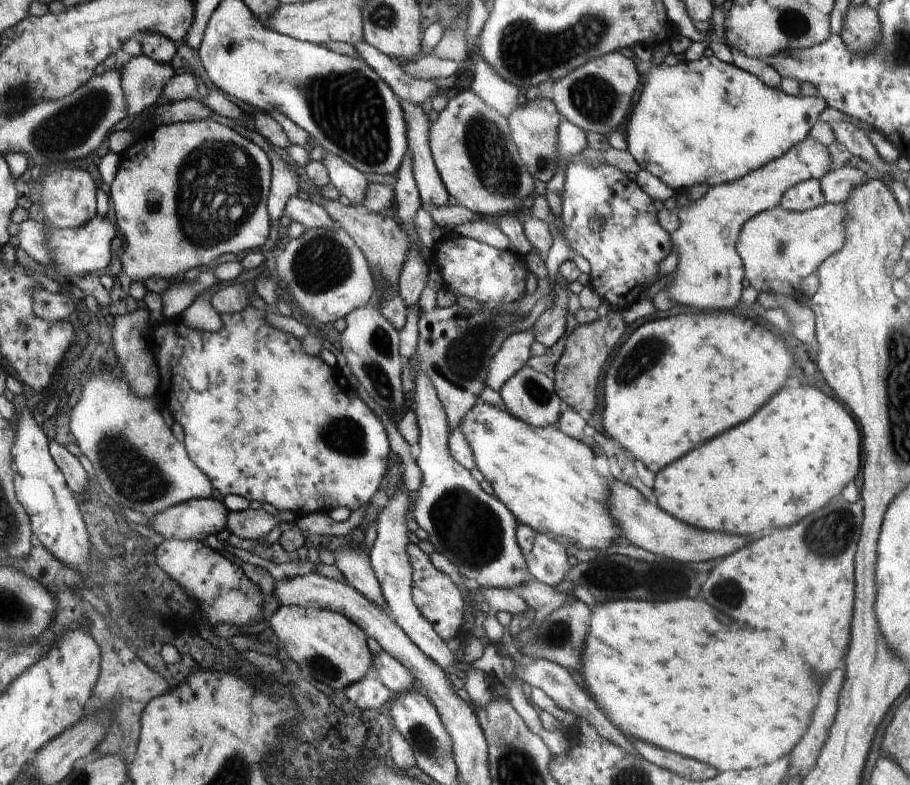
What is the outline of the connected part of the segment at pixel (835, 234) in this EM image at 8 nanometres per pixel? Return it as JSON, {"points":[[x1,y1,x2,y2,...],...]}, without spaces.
{"points":[[825,203,808,211,788,211,779,205,750,218,741,227,737,245,750,286,758,293,784,297,803,293,802,281,816,273,820,264,845,244,844,220,842,203]]}

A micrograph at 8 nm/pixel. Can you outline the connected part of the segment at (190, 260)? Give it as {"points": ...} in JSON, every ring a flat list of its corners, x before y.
{"points":[[212,119,160,125,137,138,118,156,110,202,114,204,117,225,124,235,122,272,131,283,144,283,150,278,169,282,193,268,210,265,223,254,241,257,266,243,271,230,267,201,272,164,262,148,234,129]]}

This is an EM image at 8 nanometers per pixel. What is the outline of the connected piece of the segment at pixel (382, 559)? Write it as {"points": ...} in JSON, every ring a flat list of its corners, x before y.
{"points":[[404,480,397,491,397,494,384,504,384,508,380,510,378,522,376,523,376,533,378,537,372,552,370,552,369,560,375,578,381,587,385,606,390,619,440,668,448,668,453,660,452,652,447,645,440,639,440,636,431,628,431,625,420,615,418,608,413,604,412,599,412,572,411,565,406,553,406,546,410,543,407,536,409,531,406,525,405,516,408,510,411,510,412,502,409,500,409,491,404,485]]}

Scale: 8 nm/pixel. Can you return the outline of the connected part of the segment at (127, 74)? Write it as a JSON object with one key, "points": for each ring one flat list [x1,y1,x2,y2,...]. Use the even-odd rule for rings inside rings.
{"points":[[145,55,125,58,123,62,124,94,128,115,137,116,158,102,164,86,175,72,171,65,157,64]]}

